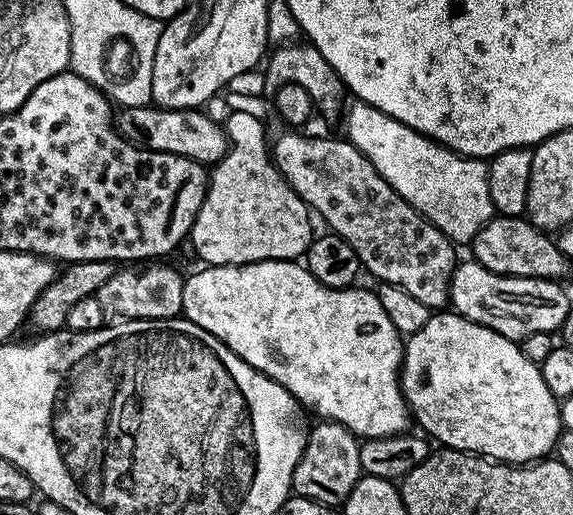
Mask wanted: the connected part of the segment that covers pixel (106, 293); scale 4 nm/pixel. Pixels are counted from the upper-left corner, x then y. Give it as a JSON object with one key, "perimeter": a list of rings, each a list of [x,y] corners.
{"perimeter":[[[153,260],[148,264],[125,264],[118,268],[111,280],[107,280],[107,284],[103,284],[103,288],[99,288],[95,295],[99,304],[103,304],[103,312],[113,320],[178,317],[183,304],[185,278],[175,267],[165,264],[164,261]]]}

